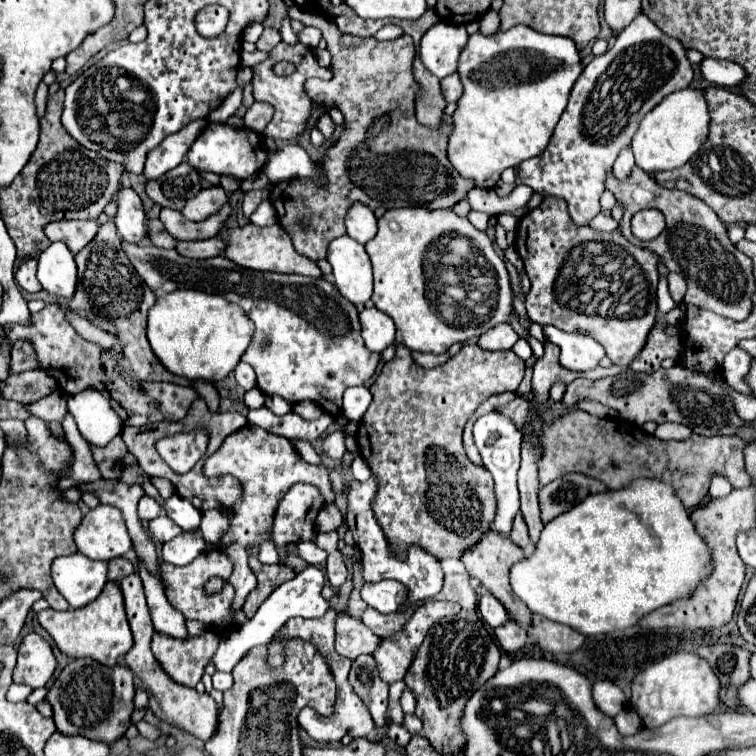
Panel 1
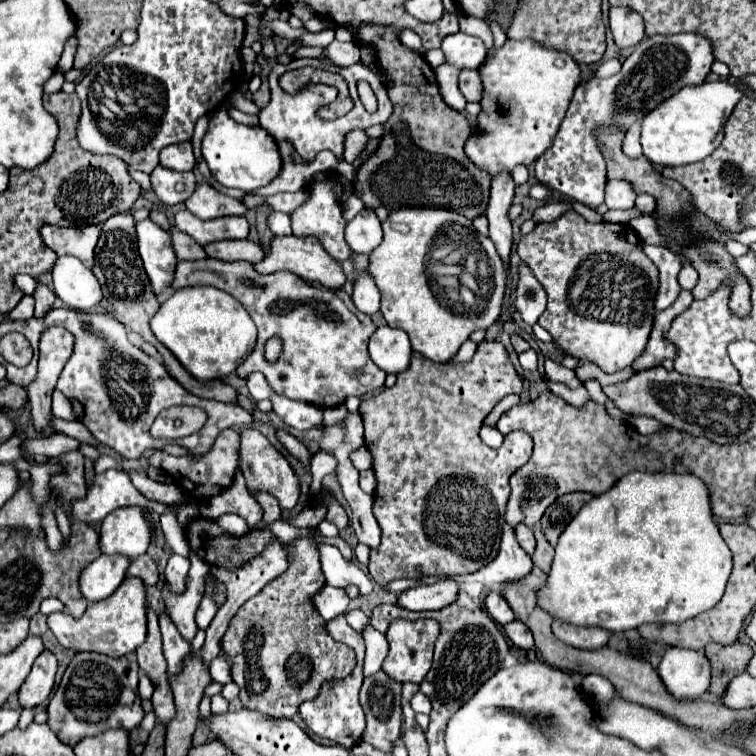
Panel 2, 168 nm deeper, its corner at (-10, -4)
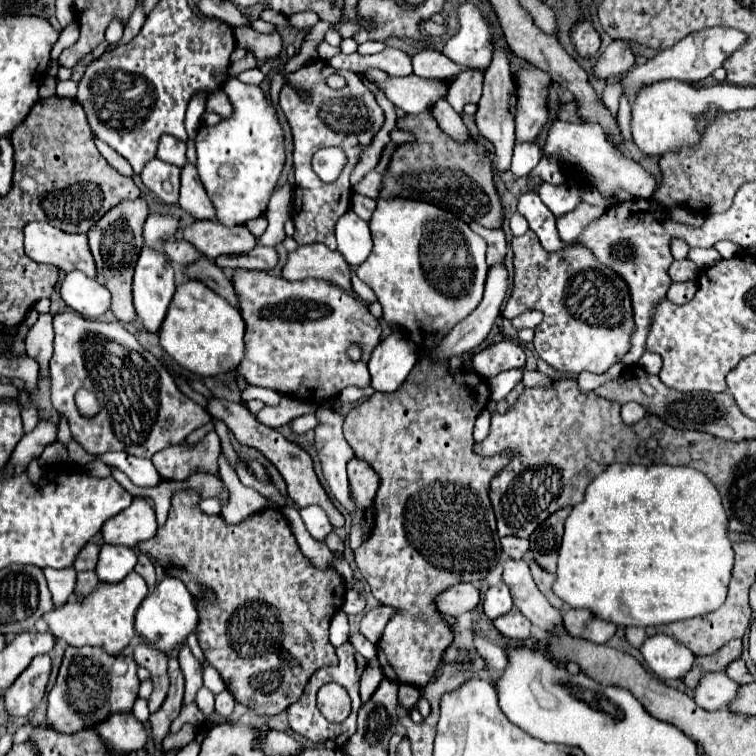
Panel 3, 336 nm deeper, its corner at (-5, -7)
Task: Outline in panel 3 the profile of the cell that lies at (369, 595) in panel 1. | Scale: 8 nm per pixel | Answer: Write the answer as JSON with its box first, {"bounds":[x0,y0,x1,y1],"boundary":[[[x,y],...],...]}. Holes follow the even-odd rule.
{"bounds":[435,583,479,617],"boundary":[[[457,583],[435,597],[435,607],[441,615],[459,617],[479,603],[479,591],[471,583]]]}

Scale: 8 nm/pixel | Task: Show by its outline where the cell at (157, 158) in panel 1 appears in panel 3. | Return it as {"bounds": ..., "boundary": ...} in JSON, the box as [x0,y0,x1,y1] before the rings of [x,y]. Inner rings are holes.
{"bounds":[157,135,187,167],"boundary":[[[163,135],[163,139],[159,141],[159,149],[157,149],[157,159],[177,165],[177,167],[185,167],[187,157],[185,157],[187,145],[171,135]]]}

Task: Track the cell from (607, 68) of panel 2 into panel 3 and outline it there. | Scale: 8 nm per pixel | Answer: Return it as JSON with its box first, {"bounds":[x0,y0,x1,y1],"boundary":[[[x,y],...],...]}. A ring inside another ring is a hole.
{"bounds":[602,83,623,117],"boundary":[[[619,83],[608,84],[603,90],[602,99],[608,109],[611,109],[611,112],[615,117],[617,117],[617,111],[619,109],[619,100],[623,95],[623,88]]]}

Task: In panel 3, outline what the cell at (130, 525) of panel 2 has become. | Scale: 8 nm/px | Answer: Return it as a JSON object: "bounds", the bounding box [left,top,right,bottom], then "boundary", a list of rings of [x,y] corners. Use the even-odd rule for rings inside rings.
{"bounds":[103,499,157,547],"boundary":[[[135,499],[125,511],[111,517],[103,529],[103,541],[111,545],[125,545],[135,547],[141,541],[147,541],[155,537],[157,523],[155,523],[155,511],[145,499]]]}

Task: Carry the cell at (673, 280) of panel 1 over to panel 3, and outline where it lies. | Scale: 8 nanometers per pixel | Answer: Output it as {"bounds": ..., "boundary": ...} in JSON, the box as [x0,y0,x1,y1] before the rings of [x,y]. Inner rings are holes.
{"bounds":[669,259,699,283],"boundary":[[[681,259],[681,261],[673,261],[673,265],[669,267],[669,275],[675,283],[695,281],[699,275],[699,269],[695,267],[695,263],[691,259]]]}

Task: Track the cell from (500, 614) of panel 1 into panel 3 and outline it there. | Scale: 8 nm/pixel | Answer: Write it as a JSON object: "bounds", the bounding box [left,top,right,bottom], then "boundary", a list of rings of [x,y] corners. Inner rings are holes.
{"bounds":[483,583,513,621],"boundary":[[[499,583],[491,589],[487,589],[485,597],[483,597],[483,611],[485,615],[493,621],[501,615],[507,615],[513,607],[513,601],[511,601],[511,595],[509,595],[509,589],[505,583]]]}

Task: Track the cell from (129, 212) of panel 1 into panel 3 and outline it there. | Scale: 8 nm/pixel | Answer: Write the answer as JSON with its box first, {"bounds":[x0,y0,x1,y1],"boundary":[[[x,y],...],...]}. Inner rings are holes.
{"bounds":[133,245,175,331],"boundary":[[[143,245],[137,265],[135,265],[135,279],[133,279],[133,303],[135,303],[135,311],[139,321],[149,329],[149,331],[157,331],[167,307],[173,299],[175,293],[175,279],[173,279],[173,267],[171,261],[157,249],[151,249],[149,245]]]}

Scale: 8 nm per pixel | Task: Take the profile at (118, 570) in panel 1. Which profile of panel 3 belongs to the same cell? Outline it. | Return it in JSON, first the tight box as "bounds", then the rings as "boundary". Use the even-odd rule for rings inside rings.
{"bounds":[135,553,155,591],"boundary":[[[139,553],[137,555],[137,565],[135,565],[135,573],[139,573],[147,585],[149,585],[149,591],[155,589],[155,567],[153,563],[149,561],[149,557],[145,553]]]}

